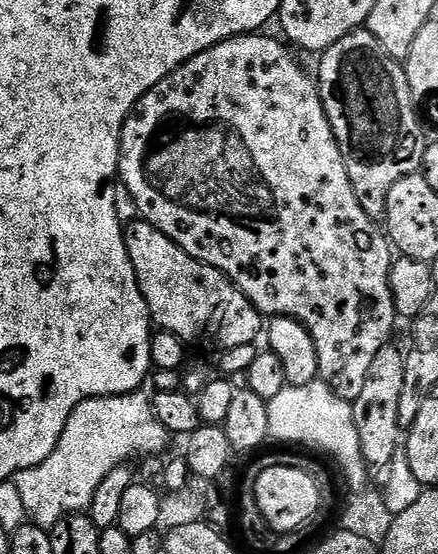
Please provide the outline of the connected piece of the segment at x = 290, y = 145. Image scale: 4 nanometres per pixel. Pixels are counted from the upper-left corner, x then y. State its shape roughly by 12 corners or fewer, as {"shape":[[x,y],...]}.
{"shape":[[234,36],[127,115],[142,219],[354,402],[397,321],[316,81]]}

